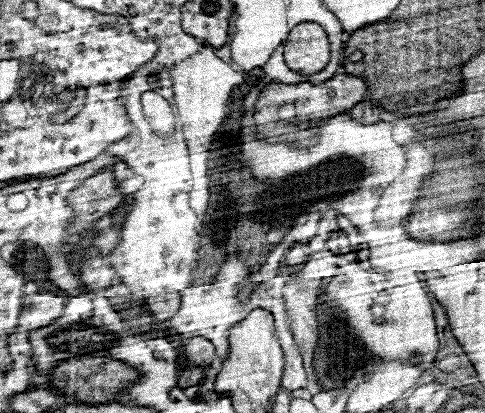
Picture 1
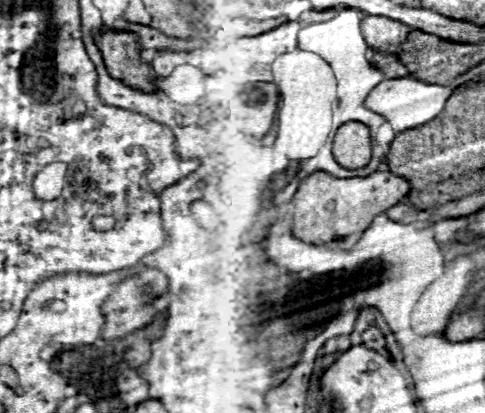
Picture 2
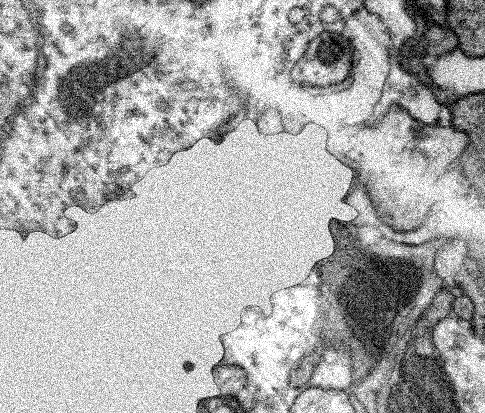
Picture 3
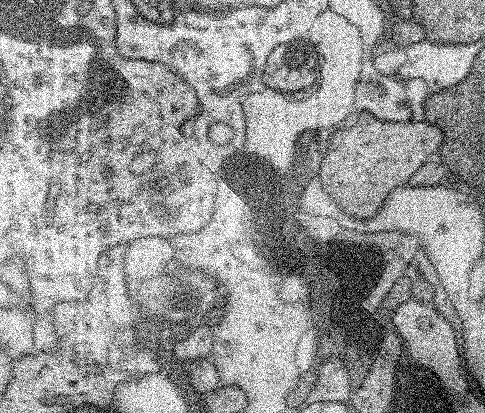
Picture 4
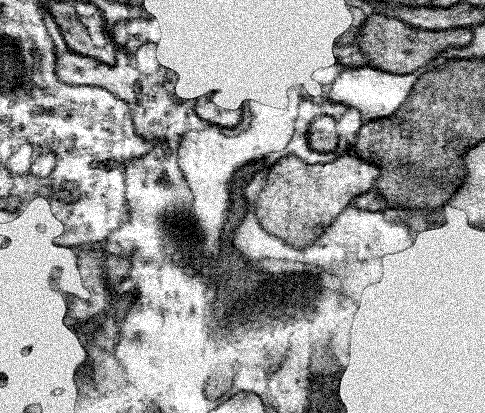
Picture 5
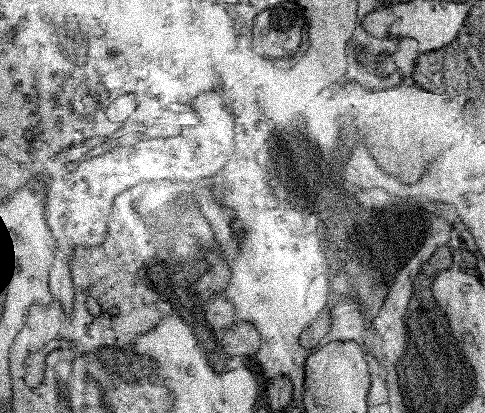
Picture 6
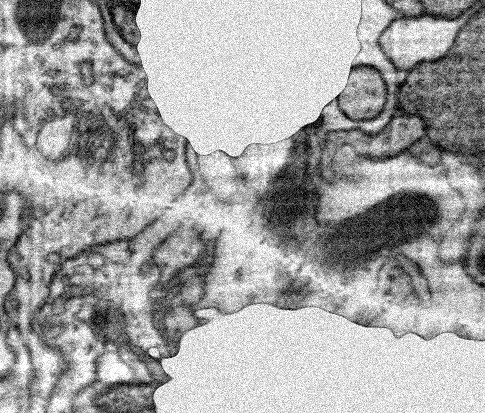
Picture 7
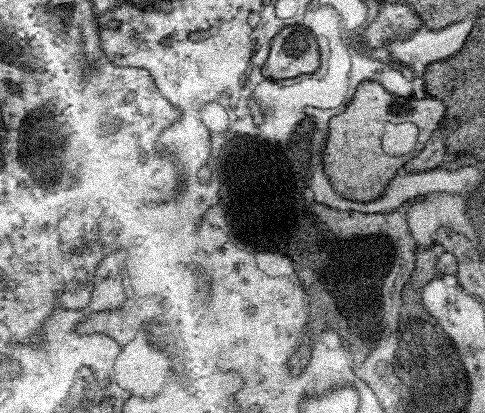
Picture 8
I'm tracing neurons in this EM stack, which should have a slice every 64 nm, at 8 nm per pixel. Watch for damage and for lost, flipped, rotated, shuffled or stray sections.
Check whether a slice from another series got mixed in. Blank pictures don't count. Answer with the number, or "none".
none

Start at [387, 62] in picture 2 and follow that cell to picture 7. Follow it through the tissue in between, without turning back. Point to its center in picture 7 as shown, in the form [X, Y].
[402, 0]

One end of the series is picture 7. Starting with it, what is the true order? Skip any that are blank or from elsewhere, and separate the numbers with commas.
7, 1, 2, 5, 6, 4, 3, 8

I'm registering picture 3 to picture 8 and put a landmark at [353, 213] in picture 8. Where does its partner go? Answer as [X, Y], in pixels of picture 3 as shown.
[379, 239]

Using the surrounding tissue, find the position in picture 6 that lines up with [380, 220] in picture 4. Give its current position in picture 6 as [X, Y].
[421, 186]

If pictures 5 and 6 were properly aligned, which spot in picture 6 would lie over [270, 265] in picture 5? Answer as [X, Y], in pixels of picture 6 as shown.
[385, 198]

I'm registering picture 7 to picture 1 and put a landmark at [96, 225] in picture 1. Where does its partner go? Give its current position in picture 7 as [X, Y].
[174, 281]

